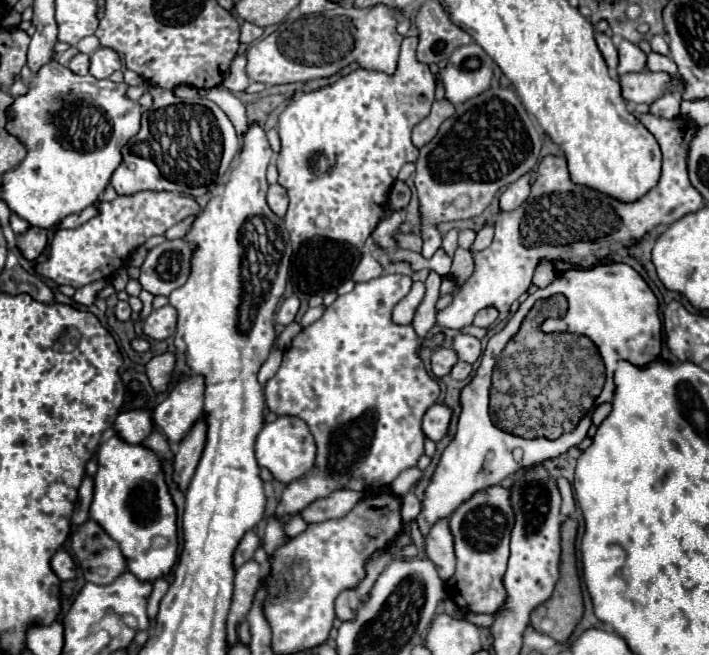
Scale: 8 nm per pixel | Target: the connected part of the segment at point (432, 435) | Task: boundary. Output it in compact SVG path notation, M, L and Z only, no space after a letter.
M432 405L426 413L424 413L424 419L422 419L422 431L428 439L432 439L434 443L440 441L446 431L448 431L448 425L450 425L450 409L446 405Z

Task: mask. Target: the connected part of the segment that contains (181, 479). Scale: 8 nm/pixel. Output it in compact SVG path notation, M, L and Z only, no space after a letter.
M200 419L192 427L192 431L182 439L180 451L176 451L176 457L174 457L172 479L174 479L174 483L178 485L180 491L186 491L186 487L188 487L196 467L198 467L204 443L206 443L206 423Z

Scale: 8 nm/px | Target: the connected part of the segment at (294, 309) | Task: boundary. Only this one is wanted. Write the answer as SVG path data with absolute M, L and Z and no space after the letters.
M290 295L288 299L284 299L284 303L280 305L280 309L276 313L276 323L290 325L298 313L298 307L300 307L300 299L296 295Z

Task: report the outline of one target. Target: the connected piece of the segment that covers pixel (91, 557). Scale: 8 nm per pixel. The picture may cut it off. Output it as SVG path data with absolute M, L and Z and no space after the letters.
M92 519L72 535L72 551L90 583L108 585L126 571L126 559L118 543Z

